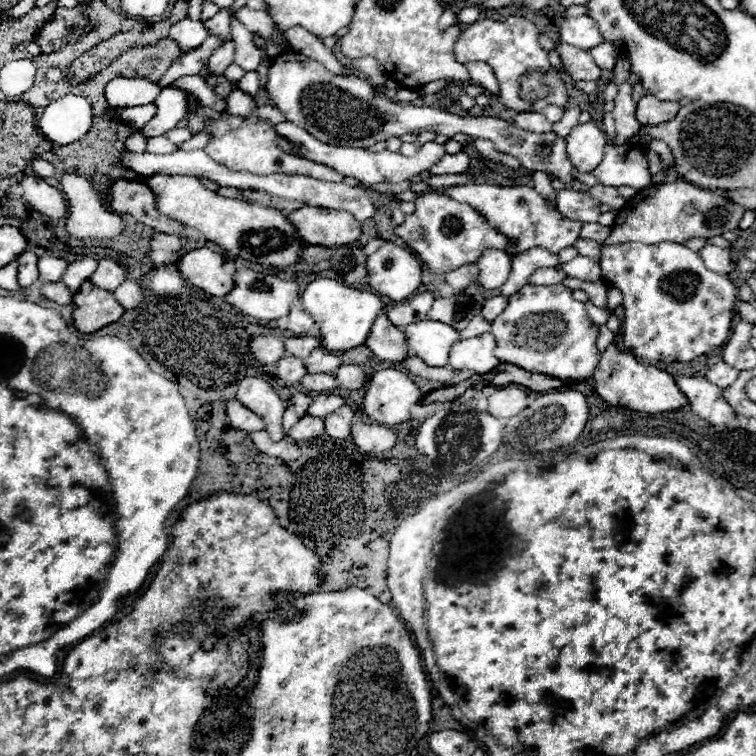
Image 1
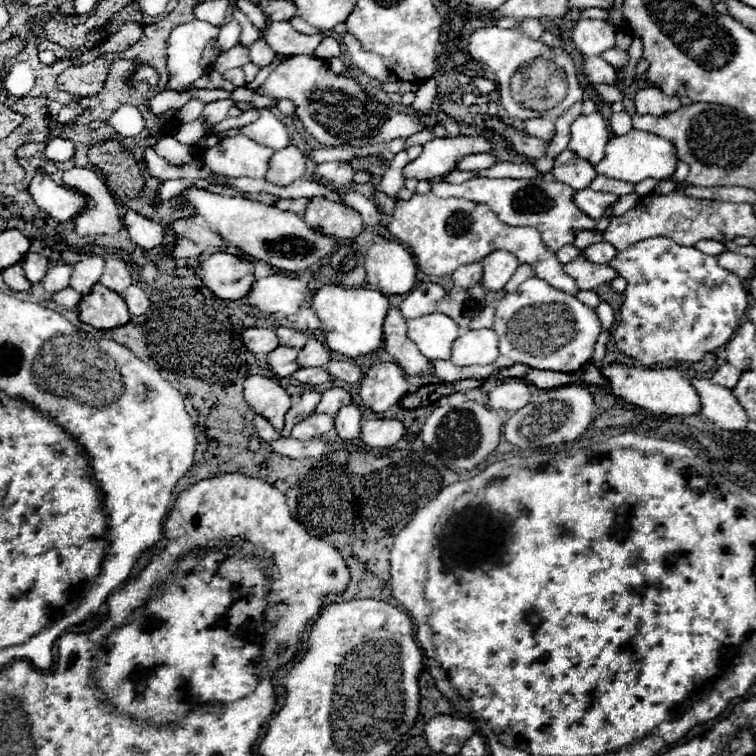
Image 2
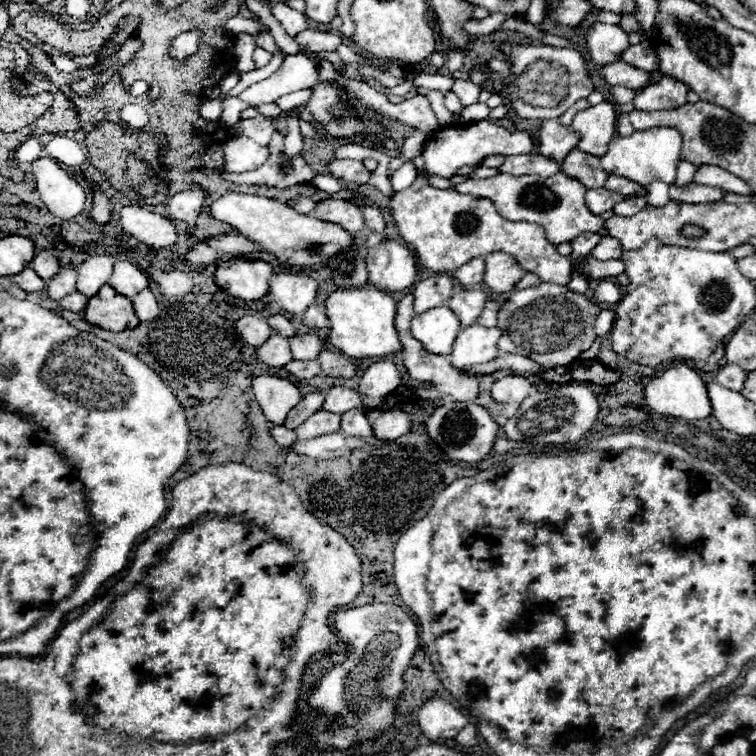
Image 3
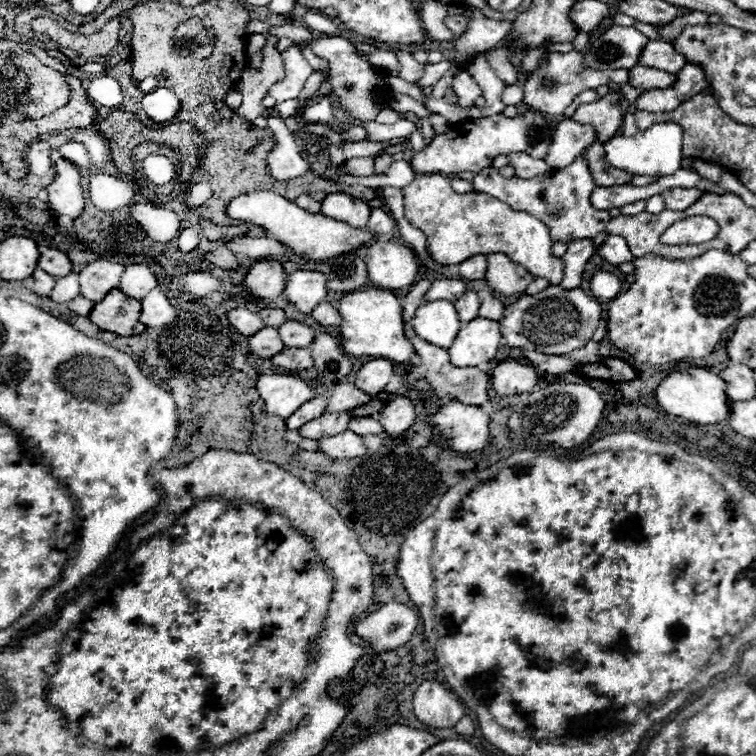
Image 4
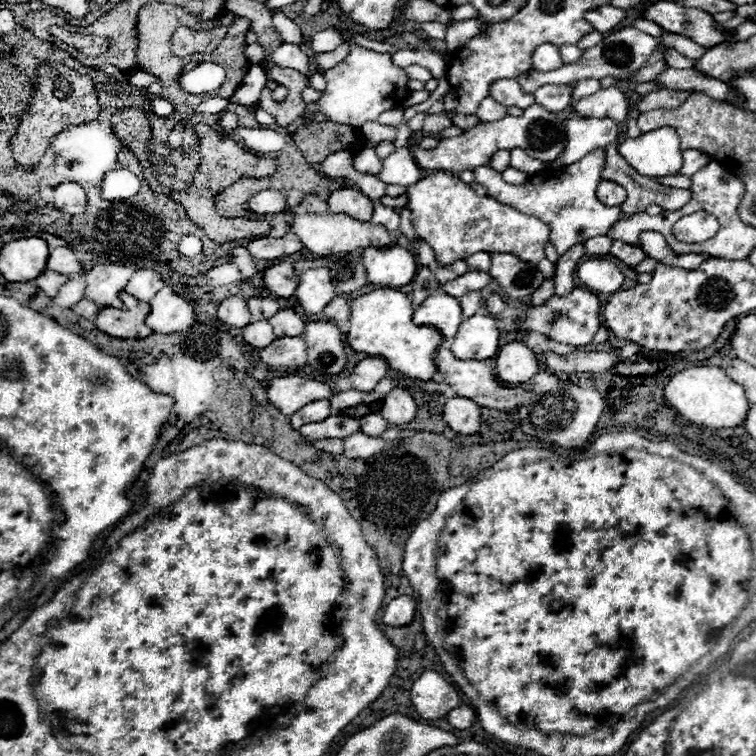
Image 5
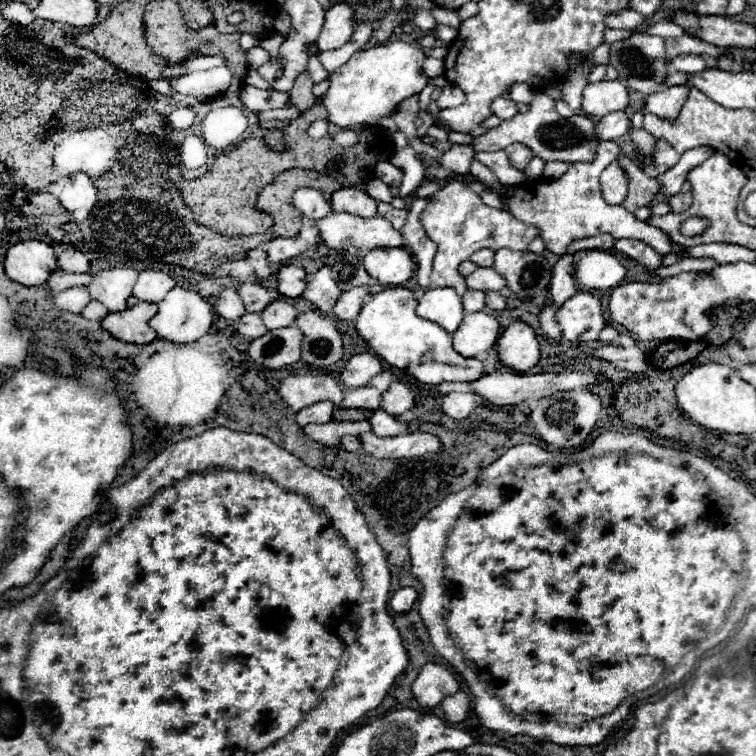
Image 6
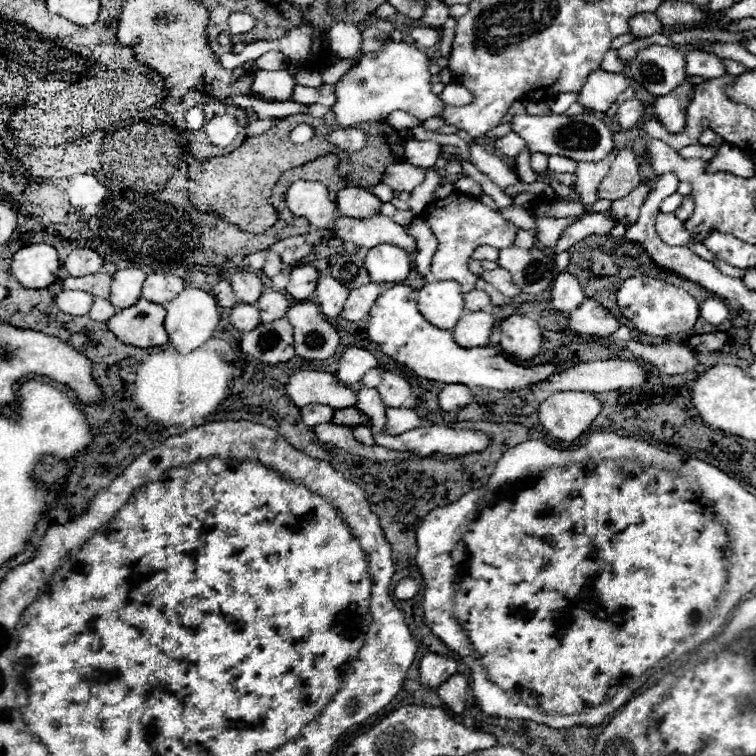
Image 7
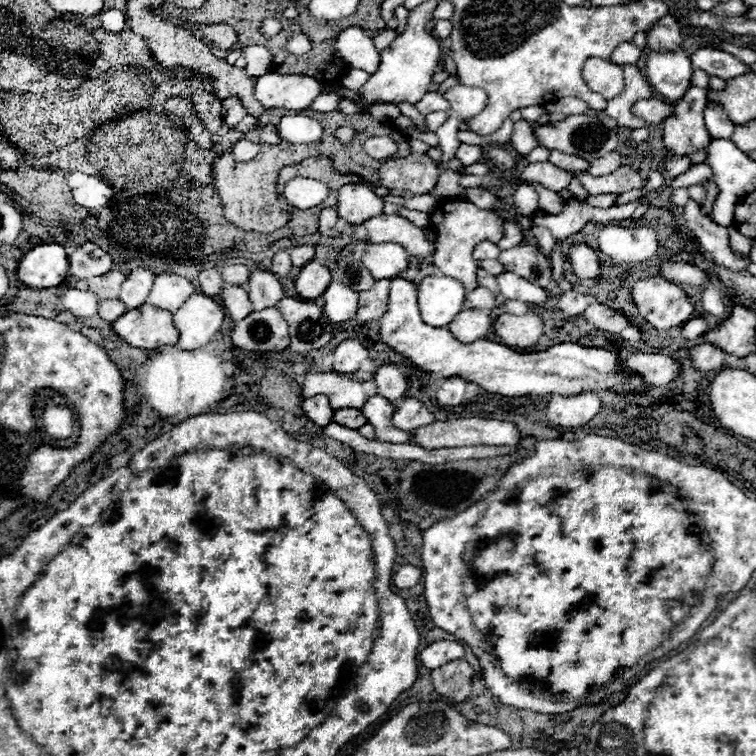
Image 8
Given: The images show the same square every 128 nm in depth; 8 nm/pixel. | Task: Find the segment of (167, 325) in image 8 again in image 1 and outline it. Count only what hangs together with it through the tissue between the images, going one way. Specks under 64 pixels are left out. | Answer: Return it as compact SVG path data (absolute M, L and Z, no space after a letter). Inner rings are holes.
M84 282L74 294L74 328L80 332L96 332L106 324L122 318L122 304L112 292L96 288L92 282Z

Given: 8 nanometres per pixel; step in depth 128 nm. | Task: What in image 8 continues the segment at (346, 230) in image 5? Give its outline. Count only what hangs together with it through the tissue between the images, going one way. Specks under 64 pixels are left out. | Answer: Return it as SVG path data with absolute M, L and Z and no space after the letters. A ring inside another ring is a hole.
M380 214L364 222L366 226L366 242L396 242L406 248L410 256L428 258L436 252L436 246L426 240L426 234L420 226L412 224L402 216L386 216Z

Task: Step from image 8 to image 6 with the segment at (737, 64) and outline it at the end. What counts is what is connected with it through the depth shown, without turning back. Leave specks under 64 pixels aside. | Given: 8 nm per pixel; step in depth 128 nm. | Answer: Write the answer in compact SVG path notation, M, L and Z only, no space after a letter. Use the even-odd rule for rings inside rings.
M682 54L682 56L676 56L672 60L672 68L676 72L684 72L684 74L694 74L694 72L704 72L708 70L706 66L706 60L702 56L696 56L696 54Z

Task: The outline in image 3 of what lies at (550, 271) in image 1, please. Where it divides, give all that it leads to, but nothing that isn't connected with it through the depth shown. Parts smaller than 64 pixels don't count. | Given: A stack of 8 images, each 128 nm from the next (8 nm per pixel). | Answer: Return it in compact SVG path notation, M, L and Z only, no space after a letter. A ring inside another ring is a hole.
M588 258L584 264L584 274L586 278L610 278L618 276L624 272L624 262L622 260L612 260L612 262L598 262L594 258Z

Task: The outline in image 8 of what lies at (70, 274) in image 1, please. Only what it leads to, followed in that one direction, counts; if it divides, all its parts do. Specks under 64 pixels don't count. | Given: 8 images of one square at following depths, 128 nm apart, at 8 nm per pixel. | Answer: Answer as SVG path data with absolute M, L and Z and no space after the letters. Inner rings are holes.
M142 268L130 270L128 278L122 284L122 292L120 292L120 300L128 306L128 308L138 308L138 304L146 304L148 296L150 296L150 288L154 284L154 274Z

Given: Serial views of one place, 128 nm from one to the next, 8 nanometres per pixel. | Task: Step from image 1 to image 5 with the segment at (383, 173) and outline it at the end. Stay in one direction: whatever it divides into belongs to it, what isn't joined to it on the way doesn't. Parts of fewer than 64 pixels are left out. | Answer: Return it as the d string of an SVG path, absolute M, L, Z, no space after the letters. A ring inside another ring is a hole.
M532 104L522 112L522 116L506 116L496 122L482 122L480 126L468 128L462 136L444 138L434 150L416 148L414 160L418 162L420 168L434 168L434 170L458 174L462 170L474 170L478 166L486 166L496 150L512 150L512 148L524 148L532 158L538 158L542 162L552 162L566 148L564 122L554 112L548 112L538 104Z

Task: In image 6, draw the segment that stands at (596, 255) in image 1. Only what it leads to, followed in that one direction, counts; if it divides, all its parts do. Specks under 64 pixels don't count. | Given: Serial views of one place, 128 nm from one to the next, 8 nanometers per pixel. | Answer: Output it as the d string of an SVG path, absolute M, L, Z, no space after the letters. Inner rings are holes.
M620 238L614 244L620 252L624 252L626 256L638 260L640 264L644 264L648 270L658 270L662 268L662 260L664 256L660 256L652 246L644 244L642 240L634 240L634 238Z

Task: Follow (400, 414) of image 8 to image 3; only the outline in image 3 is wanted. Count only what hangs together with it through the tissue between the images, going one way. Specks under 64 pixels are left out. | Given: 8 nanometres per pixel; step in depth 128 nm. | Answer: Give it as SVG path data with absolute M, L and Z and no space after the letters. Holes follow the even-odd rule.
M354 408L350 412L344 412L340 428L342 428L342 432L346 436L356 436L356 438L370 438L370 436L374 436L372 424L368 422L366 414L362 412L362 408Z

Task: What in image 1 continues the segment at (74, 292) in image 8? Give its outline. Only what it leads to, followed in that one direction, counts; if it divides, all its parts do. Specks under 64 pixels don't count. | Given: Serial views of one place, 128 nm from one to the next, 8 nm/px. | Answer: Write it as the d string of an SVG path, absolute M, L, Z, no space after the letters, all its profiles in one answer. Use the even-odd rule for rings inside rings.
M40 256L38 270L40 270L40 282L58 282L64 276L64 270L68 268L66 260L52 258L52 256Z

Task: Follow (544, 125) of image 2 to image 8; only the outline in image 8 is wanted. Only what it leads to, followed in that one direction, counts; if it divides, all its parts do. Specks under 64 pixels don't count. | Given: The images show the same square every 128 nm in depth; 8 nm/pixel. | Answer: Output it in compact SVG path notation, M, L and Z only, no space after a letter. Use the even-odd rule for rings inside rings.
M652 98L652 100L640 100L640 102L636 102L634 108L632 108L632 112L636 116L640 116L642 120L646 120L648 124L660 126L660 124L664 124L666 118L674 116L674 106L668 104L668 102L660 102L660 100Z

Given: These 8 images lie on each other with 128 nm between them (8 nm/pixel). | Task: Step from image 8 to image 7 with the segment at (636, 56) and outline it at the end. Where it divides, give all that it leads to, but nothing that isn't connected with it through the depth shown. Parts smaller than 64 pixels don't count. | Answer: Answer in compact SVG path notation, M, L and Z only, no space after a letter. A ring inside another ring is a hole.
M608 50L604 60L602 60L602 64L600 64L600 68L608 70L608 72L622 72L624 66L626 66L624 60L618 58L618 50Z

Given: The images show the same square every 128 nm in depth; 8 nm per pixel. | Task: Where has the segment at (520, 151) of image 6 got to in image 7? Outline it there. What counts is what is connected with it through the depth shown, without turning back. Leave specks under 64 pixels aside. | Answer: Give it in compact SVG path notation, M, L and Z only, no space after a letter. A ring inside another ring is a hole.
M508 132L506 136L494 140L494 146L496 146L504 156L514 158L514 156L516 156L524 146L526 146L526 142L524 142L516 132Z

